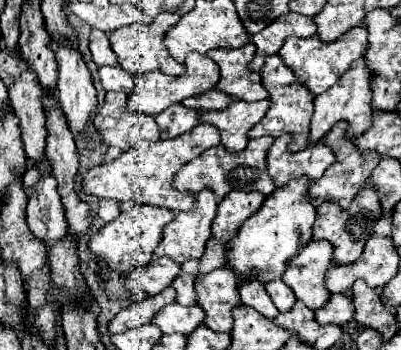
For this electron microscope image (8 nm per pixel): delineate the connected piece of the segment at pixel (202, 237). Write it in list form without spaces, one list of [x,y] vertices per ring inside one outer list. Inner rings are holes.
[[[203,189],[195,195],[193,209],[187,213],[177,213],[173,221],[163,227],[163,237],[155,249],[157,257],[169,257],[175,263],[187,259],[199,259],[203,255],[203,245],[211,235],[211,221],[215,219],[217,197]]]

